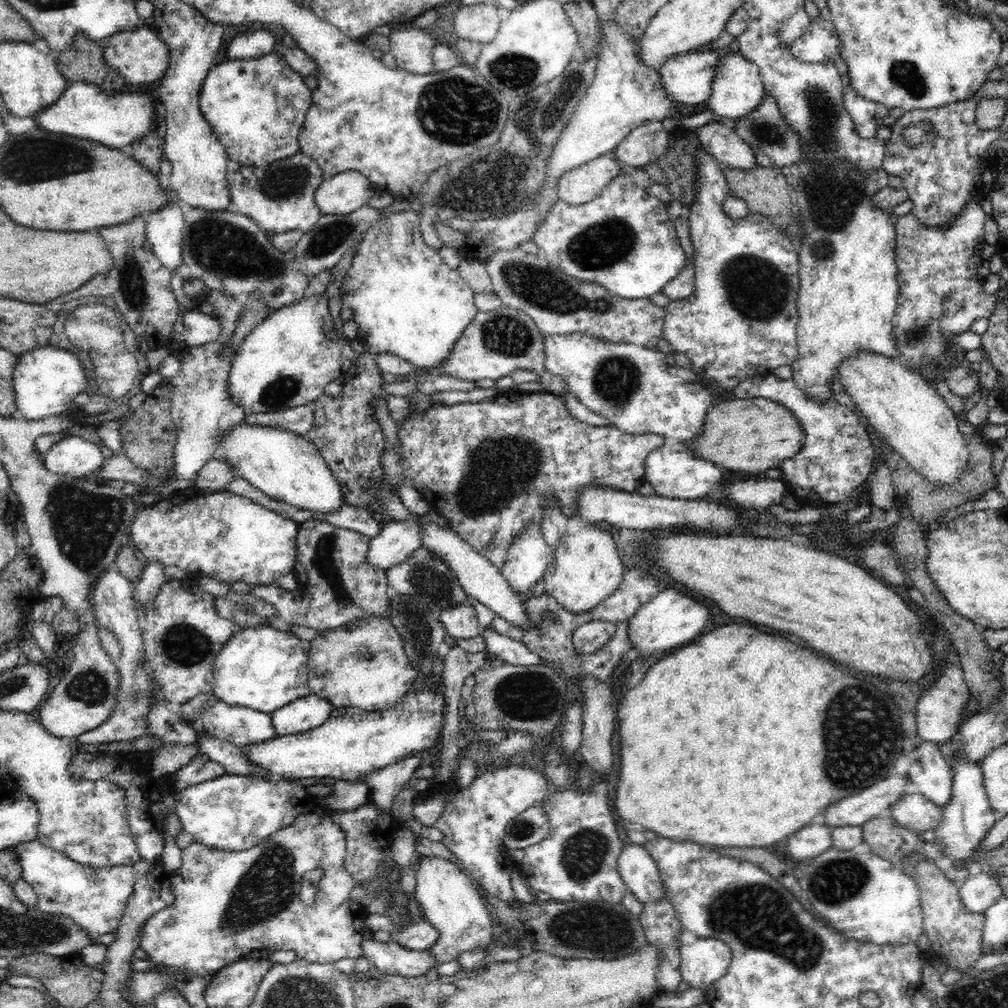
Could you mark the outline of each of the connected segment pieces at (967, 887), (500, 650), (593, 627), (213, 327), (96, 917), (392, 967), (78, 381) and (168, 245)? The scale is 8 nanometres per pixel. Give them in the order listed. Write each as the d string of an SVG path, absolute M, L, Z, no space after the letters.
M984 871L968 876L959 892L963 906L974 913L984 913L1003 895L997 878Z
M492 627L481 629L479 634L485 640L485 651L514 666L542 664L541 656L534 654L523 642L498 634Z
M596 621L581 624L572 634L574 650L578 653L590 654L598 650L615 630L616 625L611 622Z
M189 311L182 316L184 331L179 339L190 347L204 345L219 340L223 326L218 319L199 311Z
M37 838L13 846L16 858L23 869L22 877L37 895L37 909L44 914L66 914L82 926L91 940L102 934L116 932L124 914L125 903L132 895L136 871L132 866L88 866L74 862L66 854L44 846Z
M376 939L364 940L363 956L384 974L415 977L425 975L428 970L436 969L442 962L431 956L429 949L406 950L398 942L378 942Z
M49 345L18 355L9 384L18 413L26 420L44 419L67 413L76 396L86 392L88 378L82 362L73 352Z
M167 201L162 209L144 215L146 219L146 240L151 244L150 252L162 262L162 265L176 271L183 265L184 213L174 201Z

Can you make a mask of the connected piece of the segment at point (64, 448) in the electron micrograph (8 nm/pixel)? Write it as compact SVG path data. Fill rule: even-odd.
M69 435L51 446L44 461L48 470L78 479L97 473L106 455L101 445Z

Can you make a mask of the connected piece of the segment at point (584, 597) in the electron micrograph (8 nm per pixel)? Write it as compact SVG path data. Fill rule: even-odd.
M586 524L586 528L574 536L562 536L543 576L546 592L568 612L582 614L594 610L620 586L623 570L616 550L612 536L594 528L594 524Z

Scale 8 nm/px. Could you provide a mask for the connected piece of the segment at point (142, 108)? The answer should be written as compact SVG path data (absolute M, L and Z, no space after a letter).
M69 82L56 102L34 116L35 126L56 134L86 138L115 149L134 145L146 138L155 126L154 98L144 92L118 92L108 94L102 87L90 82Z

